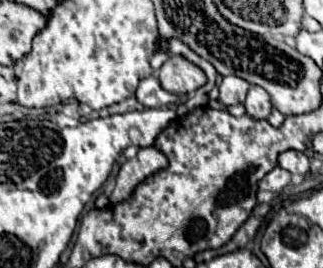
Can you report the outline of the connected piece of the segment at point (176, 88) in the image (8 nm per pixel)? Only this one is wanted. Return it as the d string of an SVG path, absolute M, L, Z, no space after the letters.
M170 55L170 59L160 67L158 81L162 89L174 95L188 95L206 83L206 75L184 57Z

